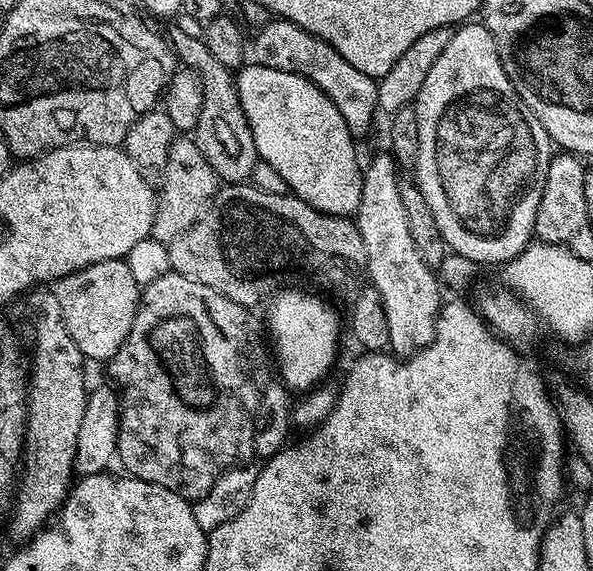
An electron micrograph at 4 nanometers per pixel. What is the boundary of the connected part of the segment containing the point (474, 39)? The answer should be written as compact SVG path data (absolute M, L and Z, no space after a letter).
M466 23L451 32L448 47L432 63L432 71L428 71L424 87L420 87L416 108L420 127L416 183L424 199L428 199L428 207L432 207L447 250L459 253L478 267L501 267L519 257L534 237L544 179L548 179L552 142L544 127L540 127L540 119L532 115L512 87L498 58L494 36L485 25Z

